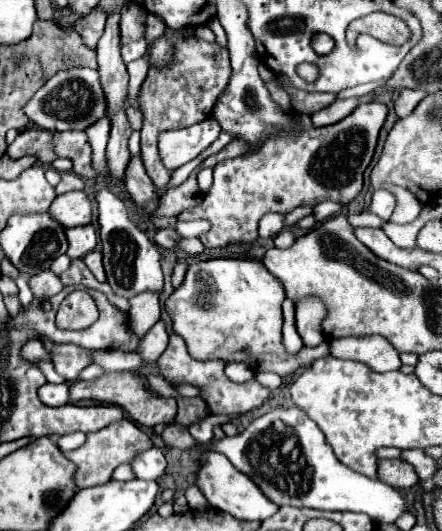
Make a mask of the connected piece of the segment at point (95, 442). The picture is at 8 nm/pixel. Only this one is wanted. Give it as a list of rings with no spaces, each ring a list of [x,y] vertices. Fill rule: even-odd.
[[[128,418],[118,420],[116,424],[108,424],[106,428],[88,434],[88,440],[82,448],[66,452],[66,458],[72,460],[78,470],[76,470],[76,486],[78,488],[88,488],[88,486],[98,486],[98,484],[106,484],[112,476],[112,472],[124,464],[130,462],[140,450],[148,450],[152,444],[150,436],[146,432],[142,432],[134,422],[130,422]]]

